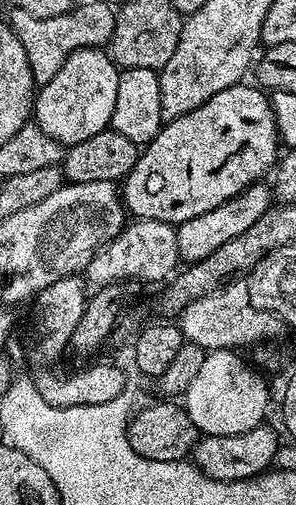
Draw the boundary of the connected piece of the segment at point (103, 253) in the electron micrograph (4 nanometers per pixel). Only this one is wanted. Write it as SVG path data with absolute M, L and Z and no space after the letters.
M146 218L130 221L125 229L119 232L119 236L112 238L106 246L99 247L92 260L86 264L83 274L90 283L93 281L92 285L97 288L126 280L140 280L148 284L157 282L160 278L168 279L178 266L176 229L168 222Z

